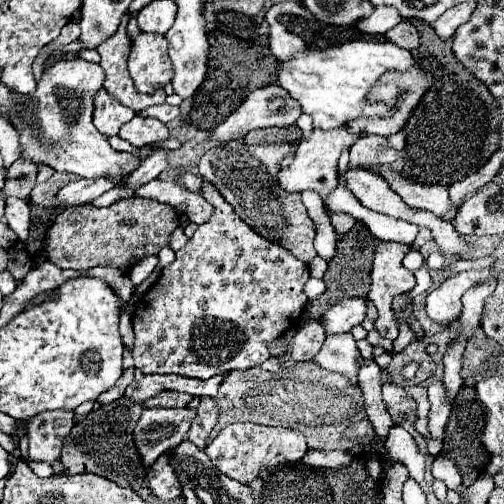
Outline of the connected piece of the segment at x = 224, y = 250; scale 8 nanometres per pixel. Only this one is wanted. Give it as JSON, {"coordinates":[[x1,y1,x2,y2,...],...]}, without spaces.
{"coordinates":[[205,182,203,196,215,206,215,214,197,228,181,250,177,250,175,262,167,266,159,280,141,296,141,300,147,302,139,302,133,314,133,360,135,368,143,374,145,364,151,364,151,374,181,374,205,380,231,370,261,366,271,358,269,346,287,330,297,328,309,300,303,292,303,286,309,280,309,266,305,262,297,260,281,244,265,240,251,230,209,182]]}

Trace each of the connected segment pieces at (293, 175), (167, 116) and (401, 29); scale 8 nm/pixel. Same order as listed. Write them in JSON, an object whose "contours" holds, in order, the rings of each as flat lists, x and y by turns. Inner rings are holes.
{"contours":[[[341,126,335,130,313,130,309,138,301,140,295,152,295,160,287,166,279,170,279,186,287,192,303,192,303,190,313,190,317,192,321,198,325,198,329,194,329,190,333,190,333,186,337,186,337,162,339,156,343,154,345,148,353,146,357,140,361,138,361,134,351,134,349,128]],[[159,104,159,106,151,106,151,108,147,108,147,110,141,110,139,114,143,114,143,116,157,116,157,120,169,122,169,120,173,120,173,118,179,116,179,106]],[[401,22,397,24,393,30,389,30,387,34,387,40,391,40,393,44,401,46,401,48,407,48,407,50,415,50,421,46,421,36,417,32,415,26,411,26,409,22]]]}

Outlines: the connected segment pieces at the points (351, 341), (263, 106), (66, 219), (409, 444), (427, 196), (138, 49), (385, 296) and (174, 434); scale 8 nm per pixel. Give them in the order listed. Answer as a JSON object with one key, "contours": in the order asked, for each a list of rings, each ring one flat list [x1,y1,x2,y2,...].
{"contours":[[[349,332,327,336,323,348,313,360,319,366,343,374,349,382,357,384,357,346,355,338]],[[271,84,265,88,257,88,253,90,247,100,235,110,231,112,231,116,219,124,207,140,217,140,217,142,229,142,229,140,237,140,241,138,245,132,253,130,253,128,267,128,267,126,291,126,295,124,295,120,301,116,301,106,297,106,297,102,293,102,293,98,289,98,289,94,285,94,285,90,281,90,281,86]],[[125,198,115,202,109,208,97,208,93,204,85,204,85,206,71,206,65,208,53,222,53,226,49,228,47,234,47,258,49,262,53,262,55,266,67,270,87,270,93,266,109,266,109,268,117,268,121,272,129,272,141,258,145,256,153,256,159,252,159,248,167,246,173,230,179,226,179,218,173,206,169,204,161,204,157,200,145,200,145,198]],[[399,424,391,426,389,436,385,442,389,455,395,462,403,462,409,470,409,476,413,476,421,486,425,482,425,470,431,468,435,462,435,456,423,454,419,446,415,444,415,438]],[[371,166,369,170,379,172,389,182,389,186,403,198,403,202,407,202,413,208,429,210,439,218,445,218,445,214,449,214,453,208,453,202,449,200,445,186,439,186,439,184,423,186,423,184,417,184,417,182,411,182,411,180,399,176,397,172,387,170,385,166]],[[141,32,133,40,129,70,139,92,153,92,155,86,171,82,171,60,167,56,167,40,163,34]],[[379,242,379,248,375,252,375,260,373,260,373,268,371,268,371,290,367,294,367,298,377,306,379,310,379,316,375,320,375,330,383,336,383,338,391,338,395,340,397,338,397,326,395,326,395,320,393,320,393,312,391,312,391,304,393,304,393,298,397,294,403,294,403,292,409,292,413,286,415,286,415,276,411,270,403,268,401,260,405,258,407,254,407,246,405,244,399,244,399,242]],[[143,408,143,414,135,426,135,444,147,468,161,454,185,440,193,414,197,414,195,408]]]}

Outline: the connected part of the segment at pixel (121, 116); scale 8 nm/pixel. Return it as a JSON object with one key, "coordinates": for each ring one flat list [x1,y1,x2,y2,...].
{"coordinates":[[103,88,95,96,95,112,93,112,93,124,103,136,117,136,123,122,129,122,135,112,131,108,125,108,115,98,111,98]]}

